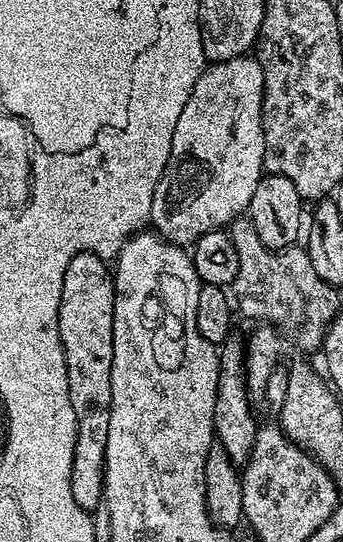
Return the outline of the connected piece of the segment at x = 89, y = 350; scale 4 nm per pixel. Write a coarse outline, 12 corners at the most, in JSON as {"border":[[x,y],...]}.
{"border":[[77,254],[65,270],[67,353],[75,449],[69,486],[103,504],[111,413],[115,281]]}

